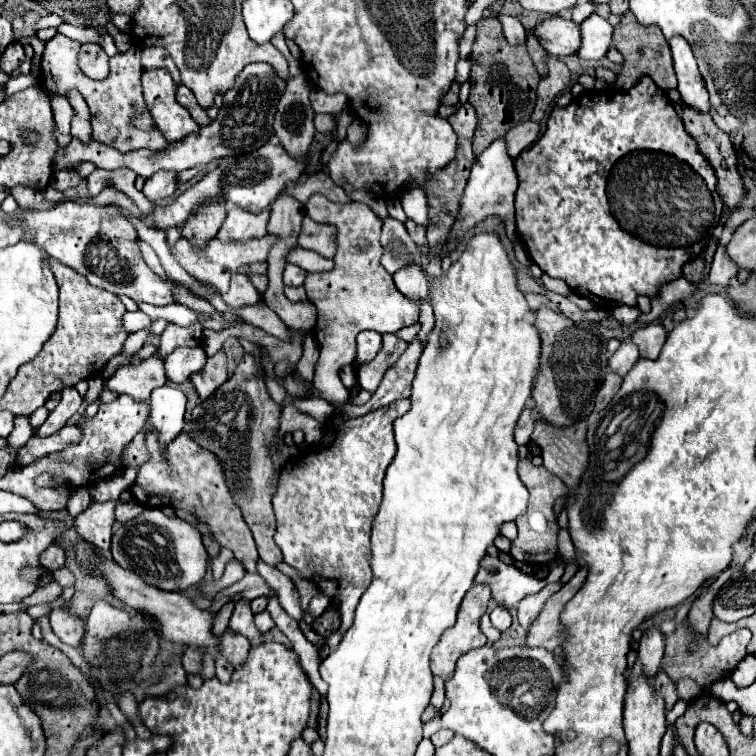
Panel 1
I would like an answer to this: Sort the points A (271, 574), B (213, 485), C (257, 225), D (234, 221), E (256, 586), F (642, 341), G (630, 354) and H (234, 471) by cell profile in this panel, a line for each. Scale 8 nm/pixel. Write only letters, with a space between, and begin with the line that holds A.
A
B
C D
E
F
G
H

